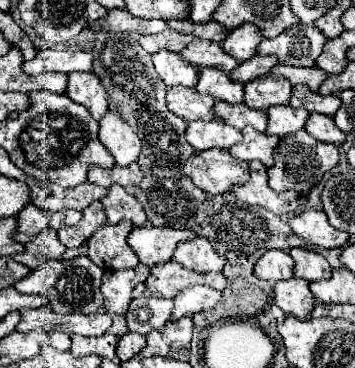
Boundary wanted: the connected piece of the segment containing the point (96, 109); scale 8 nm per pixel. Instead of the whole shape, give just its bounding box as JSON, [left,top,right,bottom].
[68,73,110,121]

